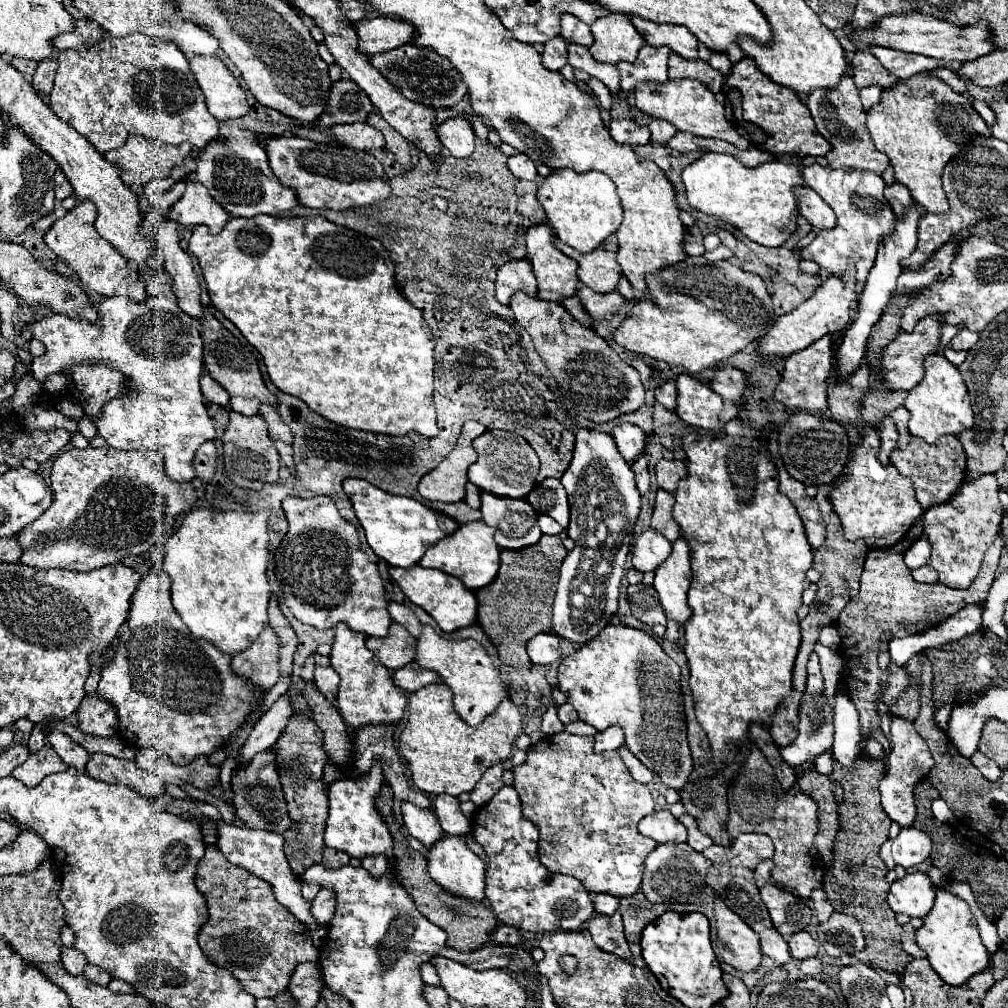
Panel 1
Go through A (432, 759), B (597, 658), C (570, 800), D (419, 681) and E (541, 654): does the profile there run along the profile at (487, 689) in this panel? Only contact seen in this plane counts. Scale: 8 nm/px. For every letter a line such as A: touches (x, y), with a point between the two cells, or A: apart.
A: touches (459, 715)
B: apart
C: apart
D: touches (428, 669)
E: apart

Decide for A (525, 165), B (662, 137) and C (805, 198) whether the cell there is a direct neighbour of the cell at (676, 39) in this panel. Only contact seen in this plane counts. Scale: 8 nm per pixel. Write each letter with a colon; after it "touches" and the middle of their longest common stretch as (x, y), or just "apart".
A: apart
B: apart
C: apart

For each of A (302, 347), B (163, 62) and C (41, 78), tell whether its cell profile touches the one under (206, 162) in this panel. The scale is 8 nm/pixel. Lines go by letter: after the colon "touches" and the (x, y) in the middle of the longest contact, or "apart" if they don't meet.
A: touches (256, 216)
B: touches (213, 140)
C: apart

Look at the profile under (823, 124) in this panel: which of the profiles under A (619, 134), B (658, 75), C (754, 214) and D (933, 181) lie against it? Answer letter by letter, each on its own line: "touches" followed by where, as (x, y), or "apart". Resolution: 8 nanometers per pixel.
A: apart
B: apart
C: apart
D: touches (873, 141)

